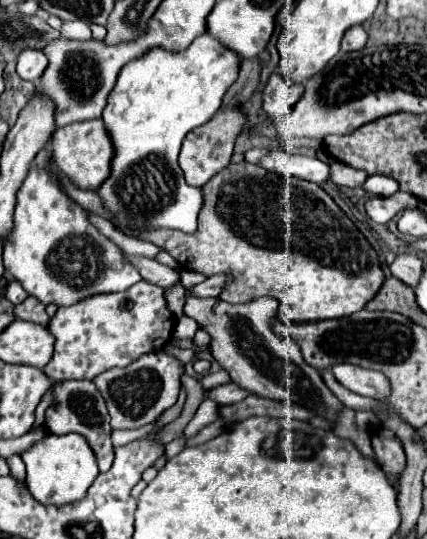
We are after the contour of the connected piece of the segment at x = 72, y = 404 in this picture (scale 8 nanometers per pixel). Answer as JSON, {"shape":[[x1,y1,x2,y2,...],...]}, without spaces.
{"shape":[[62,381,56,387,54,407,46,411,46,427,56,435,66,435,66,433,82,435,88,441,88,445,94,449,100,473,106,473,112,467,114,451,110,441,110,417,102,401,102,395,92,385,92,381]]}

